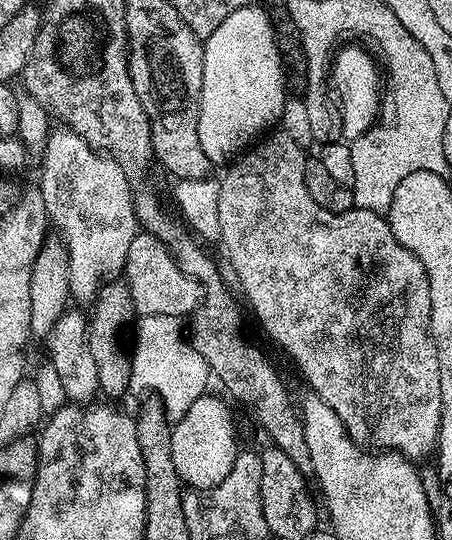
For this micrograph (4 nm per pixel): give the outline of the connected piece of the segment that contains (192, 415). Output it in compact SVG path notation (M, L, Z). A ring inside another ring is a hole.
M206 394L195 398L183 414L183 418L172 425L171 458L175 458L175 470L182 485L193 490L214 488L231 474L239 451L237 428L233 425L233 412L217 396Z

